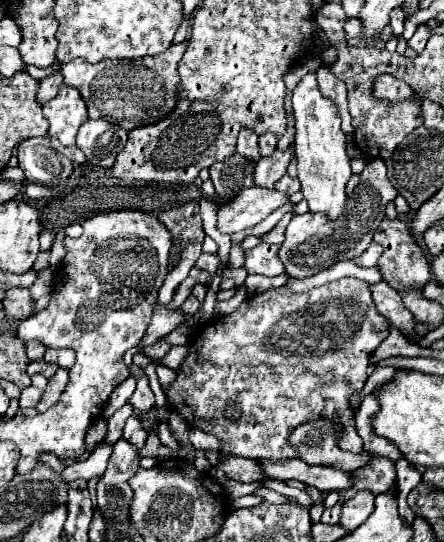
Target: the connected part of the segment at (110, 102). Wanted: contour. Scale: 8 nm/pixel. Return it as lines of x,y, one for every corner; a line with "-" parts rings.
189,41
171,45
167,53
159,53
155,57
141,57
139,61
99,61
95,65
87,61
71,61
61,67
64,83
79,89
83,95
89,117
105,119
113,125
119,125
127,131
153,125
167,117
171,109
175,109
181,89
181,79
177,73
177,63
181,61

